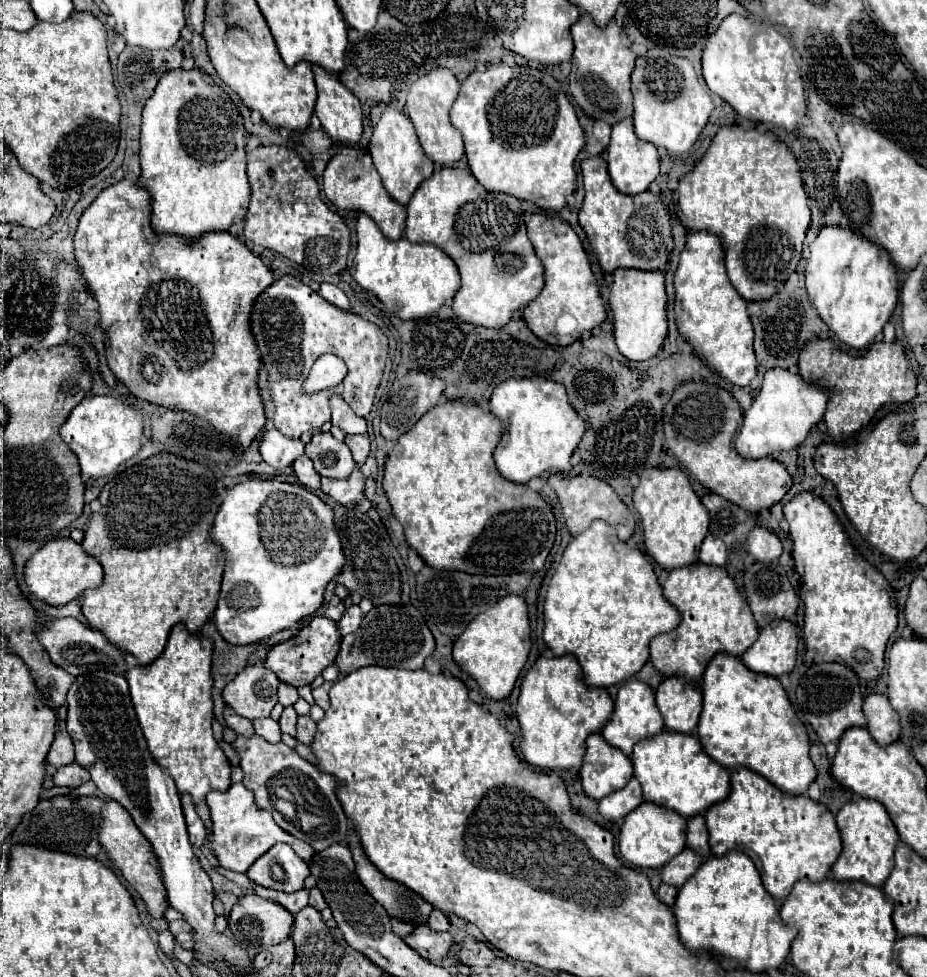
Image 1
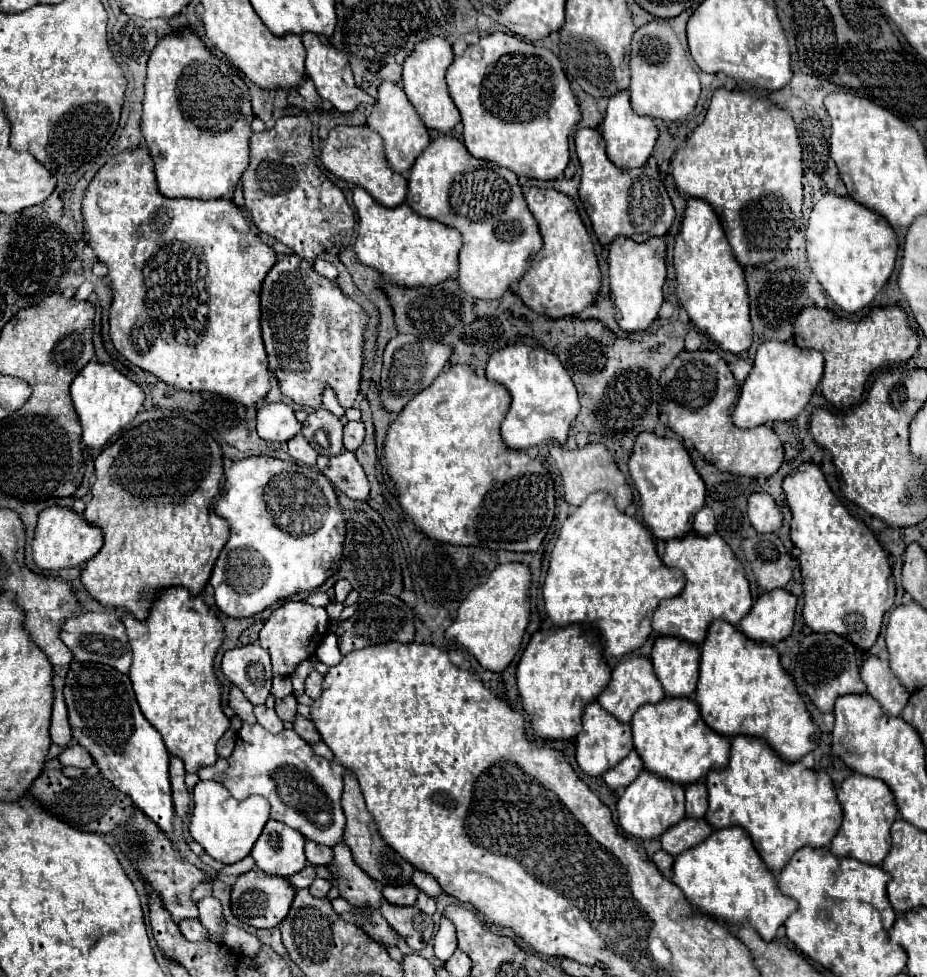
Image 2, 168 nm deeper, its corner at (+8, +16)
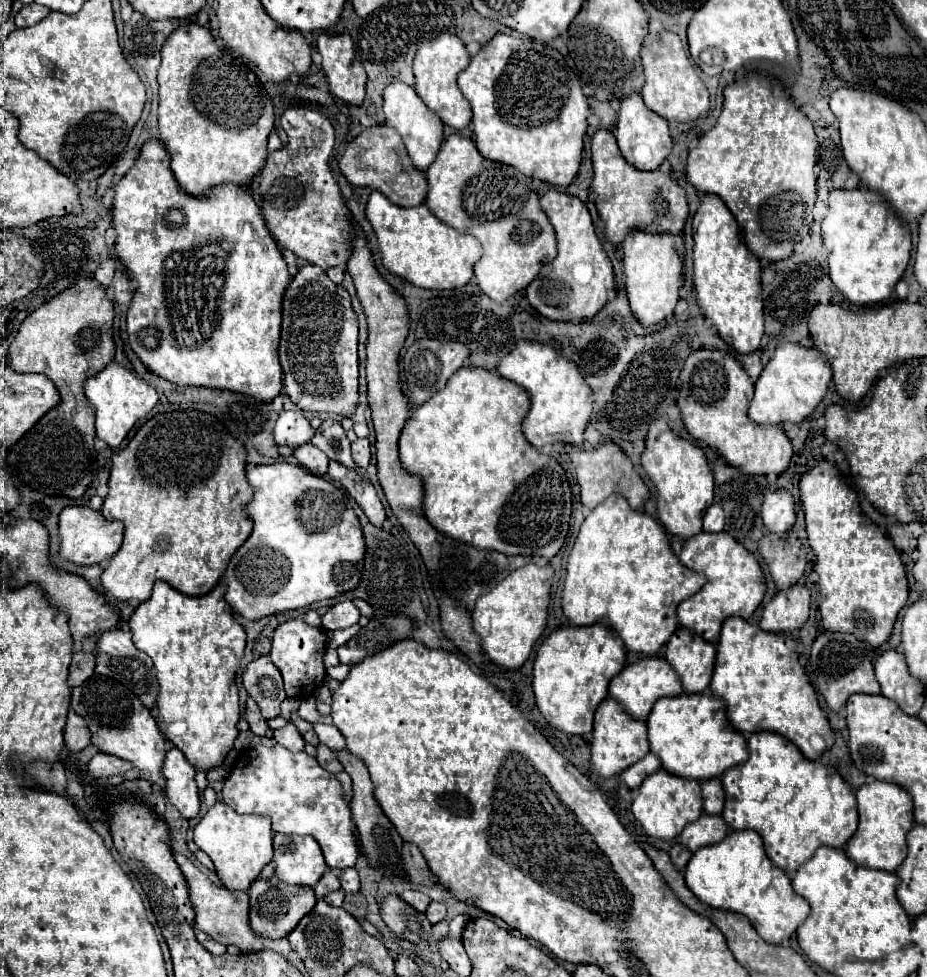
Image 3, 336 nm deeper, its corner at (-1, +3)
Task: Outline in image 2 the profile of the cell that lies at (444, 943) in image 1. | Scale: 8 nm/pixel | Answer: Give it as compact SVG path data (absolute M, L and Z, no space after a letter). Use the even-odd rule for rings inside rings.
M382 898L380 912L390 928L394 928L394 932L398 932L398 936L402 936L414 952L420 952L428 946L434 934L434 922L432 916L422 914L418 906L394 906Z

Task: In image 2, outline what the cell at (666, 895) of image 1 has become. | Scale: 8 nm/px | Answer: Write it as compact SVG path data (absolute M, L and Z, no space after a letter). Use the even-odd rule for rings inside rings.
M658 850L656 854L654 854L654 864L658 866L658 870L660 872L666 872L666 870L670 870L672 868L672 864L674 864L674 856L670 856L668 852L664 852L664 850Z

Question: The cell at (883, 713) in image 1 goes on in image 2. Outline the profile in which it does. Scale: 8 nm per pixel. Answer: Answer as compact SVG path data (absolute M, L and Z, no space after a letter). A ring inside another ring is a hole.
M870 656L860 668L862 680L868 686L868 694L876 698L888 716L900 716L908 704L910 692L890 670L888 660Z

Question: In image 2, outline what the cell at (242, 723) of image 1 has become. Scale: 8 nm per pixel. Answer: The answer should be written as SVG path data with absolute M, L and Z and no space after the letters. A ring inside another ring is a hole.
M232 688L232 692L230 692L230 706L236 710L236 714L244 720L244 722L248 722L248 724L254 724L256 722L256 716L254 716L254 706L250 704L250 700L242 694L242 690L240 688Z

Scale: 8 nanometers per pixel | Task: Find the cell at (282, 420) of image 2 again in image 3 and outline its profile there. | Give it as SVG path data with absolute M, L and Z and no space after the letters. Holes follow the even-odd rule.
M283 411L275 423L273 437L277 445L299 447L311 441L315 431L309 425L309 419L301 411Z

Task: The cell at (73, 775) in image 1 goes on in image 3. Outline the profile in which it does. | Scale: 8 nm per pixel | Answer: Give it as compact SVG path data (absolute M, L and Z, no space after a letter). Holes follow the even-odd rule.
M97 753L95 757L91 757L91 761L87 763L85 775L91 779L99 779L99 777L111 777L111 775L123 775L125 771L131 769L131 763L121 761L117 757L105 755L105 753Z

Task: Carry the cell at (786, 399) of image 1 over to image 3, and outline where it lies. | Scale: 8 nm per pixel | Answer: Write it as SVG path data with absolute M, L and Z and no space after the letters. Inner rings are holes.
M781 343L755 383L755 397L749 407L749 419L757 425L801 423L821 403L829 389L829 381L831 365L823 353L817 349L805 349L797 343Z

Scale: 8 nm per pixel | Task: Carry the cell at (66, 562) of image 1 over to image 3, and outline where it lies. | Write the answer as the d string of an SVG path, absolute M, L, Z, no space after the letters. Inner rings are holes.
M65 507L59 515L59 557L75 565L99 565L109 561L121 547L123 523L105 521L99 511L89 507Z

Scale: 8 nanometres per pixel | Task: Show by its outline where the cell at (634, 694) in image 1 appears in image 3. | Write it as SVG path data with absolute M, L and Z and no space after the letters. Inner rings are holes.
M659 657L639 659L637 663L627 665L613 679L615 681L611 681L611 685L609 685L609 695L637 721L645 721L647 715L651 713L651 707L661 697L675 697L675 695L683 693L679 677L675 677L675 671L671 669L671 665L665 659L659 659Z

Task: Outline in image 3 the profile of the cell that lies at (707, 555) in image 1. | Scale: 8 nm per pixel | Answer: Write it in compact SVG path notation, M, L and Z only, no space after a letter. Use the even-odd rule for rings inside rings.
M711 505L705 511L705 517L703 517L703 531L705 533L721 533L723 531L723 523L725 523L723 509L719 505Z

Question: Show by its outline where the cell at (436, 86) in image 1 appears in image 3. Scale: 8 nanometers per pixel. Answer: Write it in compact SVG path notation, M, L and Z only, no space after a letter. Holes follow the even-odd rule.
M439 35L433 41L425 41L419 45L415 61L413 61L413 73L415 73L415 91L423 99L423 103L439 115L443 125L451 127L453 131L463 131L471 123L471 107L463 93L457 87L457 75L469 65L471 57L465 49L465 45L455 35Z

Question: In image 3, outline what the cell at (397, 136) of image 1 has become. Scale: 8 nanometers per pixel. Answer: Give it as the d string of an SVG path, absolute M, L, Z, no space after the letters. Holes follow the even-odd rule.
M391 83L387 85L385 93L385 103L383 103L383 111L385 111L385 125L393 127L407 149L407 155L411 155L411 163L415 165L415 169L419 171L427 171L427 167L431 165L431 161L437 157L441 141L443 141L443 123L441 119L427 109L427 105L419 99L419 95L415 93L413 87L405 85L405 83Z

